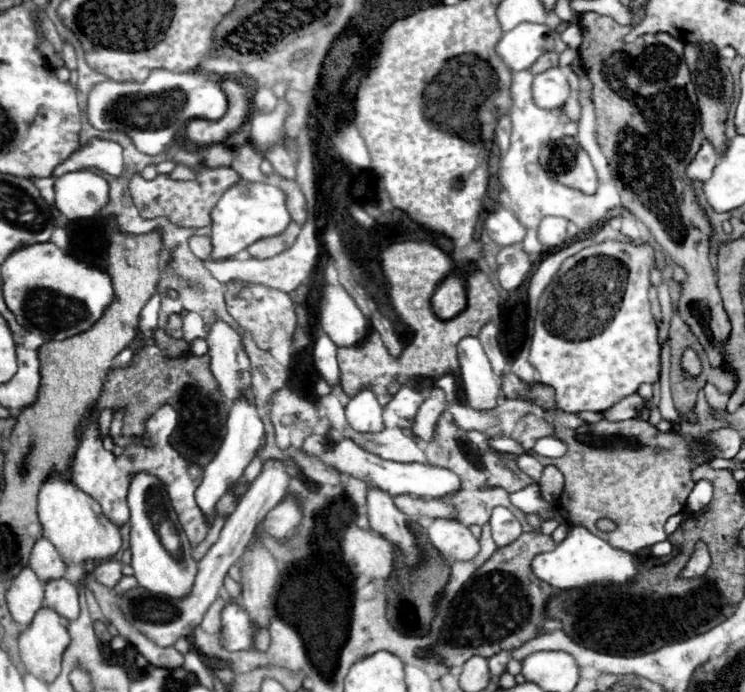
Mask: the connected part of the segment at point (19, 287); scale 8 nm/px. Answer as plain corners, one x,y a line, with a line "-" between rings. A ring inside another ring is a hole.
53,241
35,243
9,255
1,263
1,285
3,285
5,303
11,309
11,313
17,317
17,323
27,327
27,331
39,331
47,341
51,339
63,341
67,337
73,337
75,333
85,333
87,329
91,329
91,325
95,325
95,321
99,321
99,317
103,317
107,305
111,305
115,297
113,283
107,271
75,255
65,253

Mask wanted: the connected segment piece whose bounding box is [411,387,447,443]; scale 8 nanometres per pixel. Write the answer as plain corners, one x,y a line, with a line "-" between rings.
435,387
431,391
431,395
427,397
427,401
419,407
419,413
417,417
413,419
413,427
411,427
411,433
425,441
425,443
431,443
433,437
435,437
435,427
437,427
437,421
441,417
441,413
445,411
445,393

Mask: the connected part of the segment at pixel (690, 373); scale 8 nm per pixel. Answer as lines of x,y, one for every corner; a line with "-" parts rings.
687,349
687,353
683,353
681,369
683,369
685,377
699,377
701,361
699,361
699,357
697,357
697,353
693,349

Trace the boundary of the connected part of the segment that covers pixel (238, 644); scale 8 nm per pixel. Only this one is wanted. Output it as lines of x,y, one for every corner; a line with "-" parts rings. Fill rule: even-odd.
225,605
221,613
221,645
227,651
241,651
241,649
251,649
253,645
253,631
255,627
251,625
247,611
237,605

